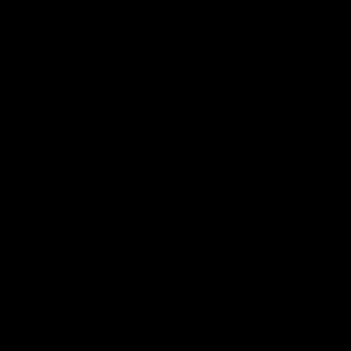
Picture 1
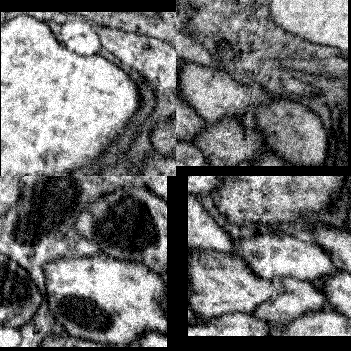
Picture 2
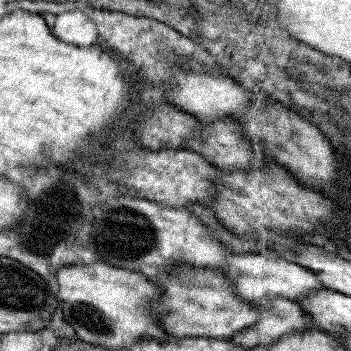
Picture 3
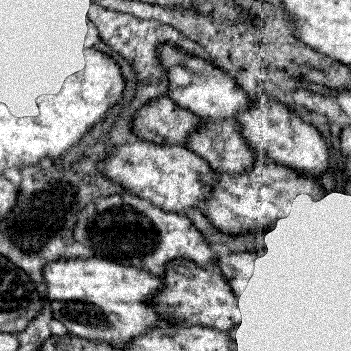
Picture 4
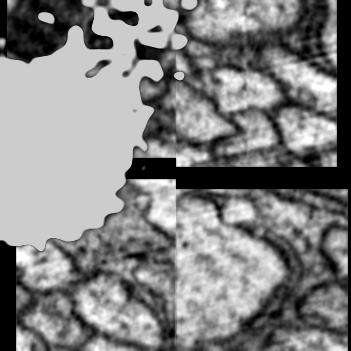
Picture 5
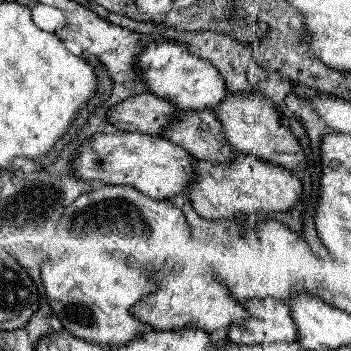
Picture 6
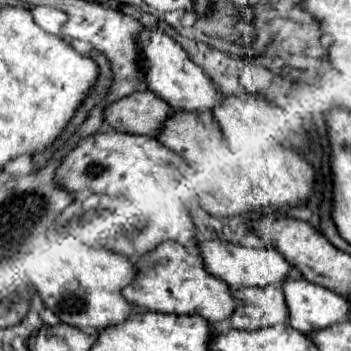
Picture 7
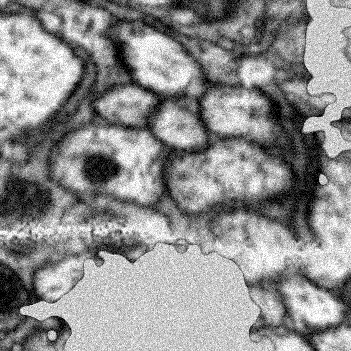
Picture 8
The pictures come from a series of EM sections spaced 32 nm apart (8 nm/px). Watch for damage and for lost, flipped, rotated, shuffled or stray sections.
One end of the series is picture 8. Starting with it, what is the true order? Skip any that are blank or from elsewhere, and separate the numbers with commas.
8, 7, 6, 5, 4, 3, 2

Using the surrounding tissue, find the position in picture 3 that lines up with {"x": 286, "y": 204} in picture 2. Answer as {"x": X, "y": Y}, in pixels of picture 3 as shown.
{"x": 283, "y": 227}

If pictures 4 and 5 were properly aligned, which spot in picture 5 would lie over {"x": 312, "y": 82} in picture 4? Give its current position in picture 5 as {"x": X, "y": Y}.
{"x": 152, "y": 261}

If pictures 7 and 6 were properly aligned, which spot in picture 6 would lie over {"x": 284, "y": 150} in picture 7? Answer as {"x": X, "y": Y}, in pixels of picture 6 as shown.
{"x": 272, "y": 165}

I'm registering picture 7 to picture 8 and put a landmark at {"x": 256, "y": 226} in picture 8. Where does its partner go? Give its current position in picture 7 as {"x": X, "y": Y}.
{"x": 283, "y": 225}

